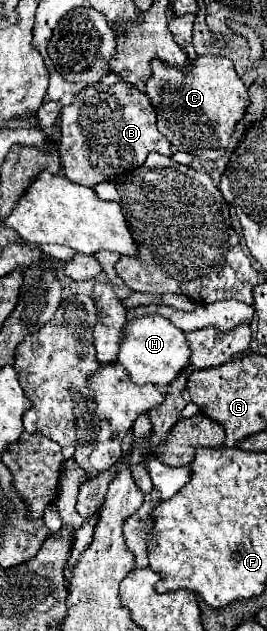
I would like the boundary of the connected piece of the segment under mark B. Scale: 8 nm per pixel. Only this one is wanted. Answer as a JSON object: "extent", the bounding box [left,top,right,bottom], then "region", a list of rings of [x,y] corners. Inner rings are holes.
{"extent":[59,81,173,187],"region":[[[121,81],[111,87],[105,83],[95,83],[95,85],[85,87],[71,105],[63,107],[59,155],[61,155],[63,171],[73,183],[93,187],[103,181],[113,181],[119,177],[119,169],[121,169],[121,173],[129,173],[129,171],[141,167],[151,151],[157,151],[167,157],[173,155],[169,139],[157,131],[155,111],[151,107],[149,99],[145,97],[145,93],[129,91],[129,87],[125,87],[125,83],[121,83]]]}

